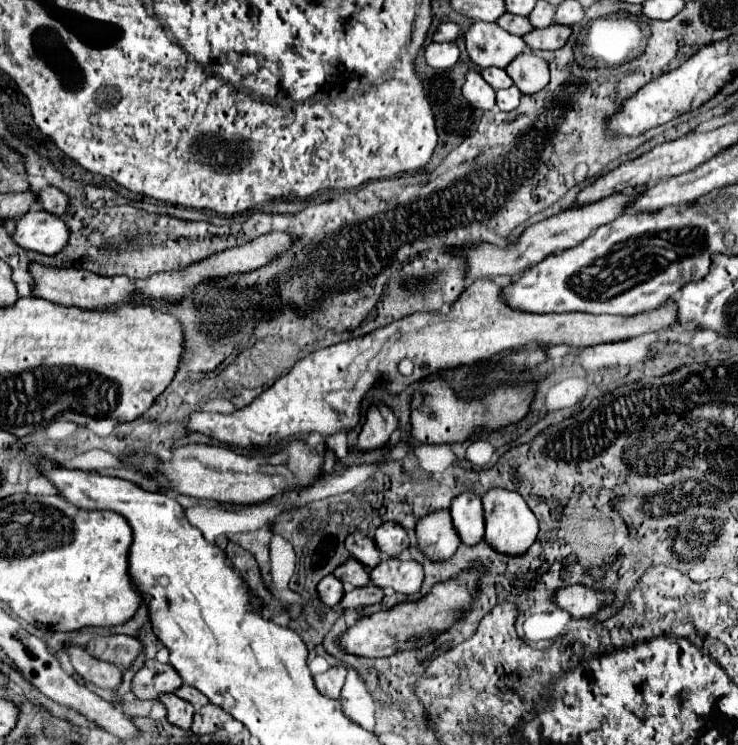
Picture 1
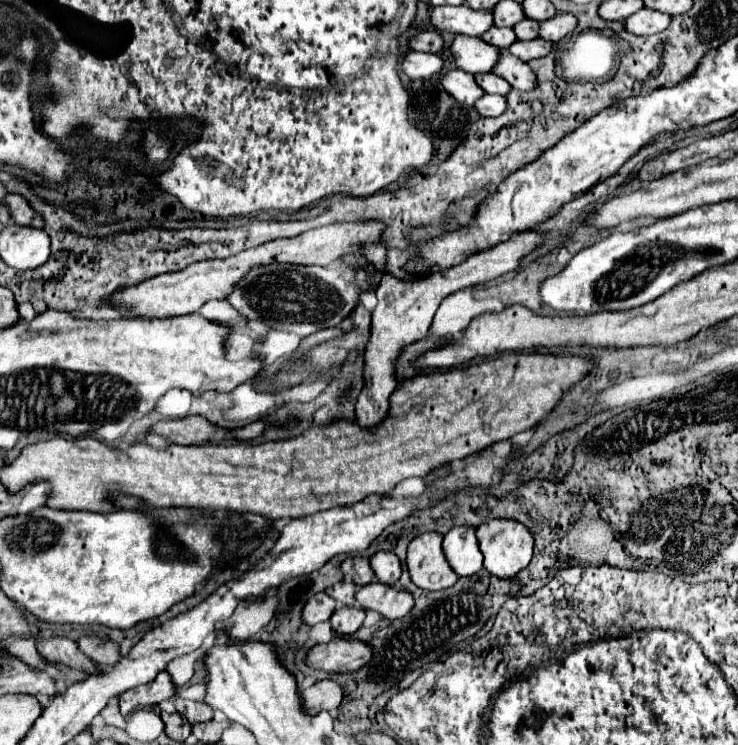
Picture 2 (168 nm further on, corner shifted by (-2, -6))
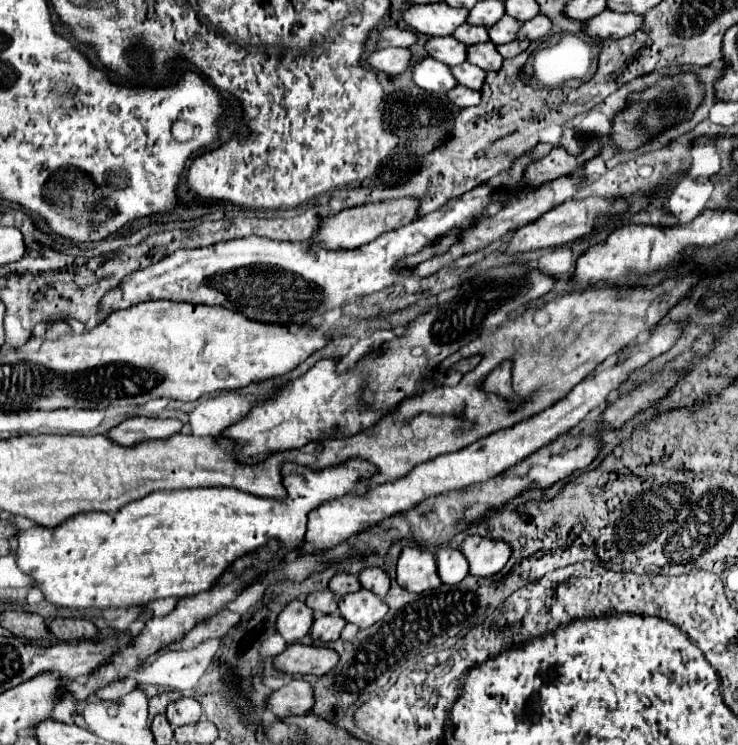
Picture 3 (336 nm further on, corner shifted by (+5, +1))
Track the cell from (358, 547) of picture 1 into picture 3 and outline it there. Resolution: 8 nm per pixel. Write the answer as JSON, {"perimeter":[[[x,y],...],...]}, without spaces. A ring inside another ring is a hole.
{"perimeter":[[[336,572],[330,580],[330,590],[336,594],[336,596],[344,596],[344,594],[350,594],[350,592],[358,592],[362,586],[360,586],[360,580],[358,576],[350,574],[350,572]]]}

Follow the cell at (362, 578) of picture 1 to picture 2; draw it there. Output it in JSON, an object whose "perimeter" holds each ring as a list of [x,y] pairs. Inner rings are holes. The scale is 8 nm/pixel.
{"perimeter":[[[339,581],[335,585],[331,585],[331,589],[325,589],[325,593],[335,599],[337,603],[345,605],[345,607],[353,607],[355,605],[355,587],[351,585],[351,581]]]}

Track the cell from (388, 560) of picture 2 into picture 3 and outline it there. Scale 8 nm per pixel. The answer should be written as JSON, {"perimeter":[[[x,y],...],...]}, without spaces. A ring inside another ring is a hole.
{"perimeter":[[[380,566],[364,568],[364,570],[360,572],[360,582],[362,582],[364,588],[372,590],[374,594],[378,594],[378,596],[382,596],[382,598],[386,596],[386,592],[388,592],[388,588],[390,588],[390,576],[388,576],[386,570],[380,568]]]}

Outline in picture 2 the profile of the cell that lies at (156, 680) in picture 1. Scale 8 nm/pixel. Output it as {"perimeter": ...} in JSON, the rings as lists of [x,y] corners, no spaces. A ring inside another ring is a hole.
{"perimeter":[[[161,671],[151,683],[139,685],[139,689],[131,689],[119,695],[119,709],[121,715],[127,717],[135,707],[151,707],[175,695],[175,685],[167,671]]]}

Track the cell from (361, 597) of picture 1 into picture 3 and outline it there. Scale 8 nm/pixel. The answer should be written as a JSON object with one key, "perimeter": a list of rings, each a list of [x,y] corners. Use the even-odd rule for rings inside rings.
{"perimeter":[[[322,614],[314,620],[314,626],[312,626],[312,636],[314,638],[322,638],[326,642],[332,642],[332,640],[338,640],[340,638],[340,632],[342,628],[346,626],[346,622],[340,618],[340,616],[332,616],[332,614]]]}

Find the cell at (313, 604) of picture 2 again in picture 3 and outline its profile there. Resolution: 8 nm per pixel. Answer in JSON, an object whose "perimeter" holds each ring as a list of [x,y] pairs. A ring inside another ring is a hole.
{"perimeter":[[[292,600],[278,616],[276,628],[286,638],[286,642],[292,644],[310,632],[312,622],[314,622],[314,610],[308,610],[306,602],[302,600]]]}

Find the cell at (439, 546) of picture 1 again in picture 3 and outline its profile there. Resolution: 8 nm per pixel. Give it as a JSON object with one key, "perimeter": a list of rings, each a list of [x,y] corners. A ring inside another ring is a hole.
{"perimeter":[[[406,546],[398,558],[396,580],[402,588],[410,592],[424,592],[438,588],[440,576],[436,574],[436,558],[430,550],[418,546]]]}

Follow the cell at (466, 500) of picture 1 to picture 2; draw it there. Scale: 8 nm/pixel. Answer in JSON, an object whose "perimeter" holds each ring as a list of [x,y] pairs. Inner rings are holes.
{"perimeter":[[[455,527],[443,539],[443,553],[457,577],[471,577],[483,567],[483,555],[475,541],[473,527]]]}

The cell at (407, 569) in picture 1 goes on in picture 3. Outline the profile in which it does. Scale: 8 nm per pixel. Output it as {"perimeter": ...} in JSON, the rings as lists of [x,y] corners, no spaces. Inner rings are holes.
{"perimeter":[[[358,590],[354,594],[346,594],[340,602],[340,616],[346,618],[346,622],[352,622],[360,628],[368,628],[376,624],[384,614],[388,612],[388,604],[370,590]]]}

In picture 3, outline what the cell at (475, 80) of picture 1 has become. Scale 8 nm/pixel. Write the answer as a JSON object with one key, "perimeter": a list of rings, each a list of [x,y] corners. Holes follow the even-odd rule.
{"perimeter":[[[424,58],[420,64],[416,64],[412,70],[412,80],[424,90],[440,94],[446,94],[458,86],[456,78],[450,74],[450,68],[442,62],[436,62],[434,58]]]}

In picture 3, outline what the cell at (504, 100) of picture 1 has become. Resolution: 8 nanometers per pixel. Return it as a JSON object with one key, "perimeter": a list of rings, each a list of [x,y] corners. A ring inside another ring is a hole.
{"perimeter":[[[456,86],[454,90],[448,92],[448,98],[460,108],[470,108],[470,106],[480,104],[480,92],[468,90],[466,86]]]}

